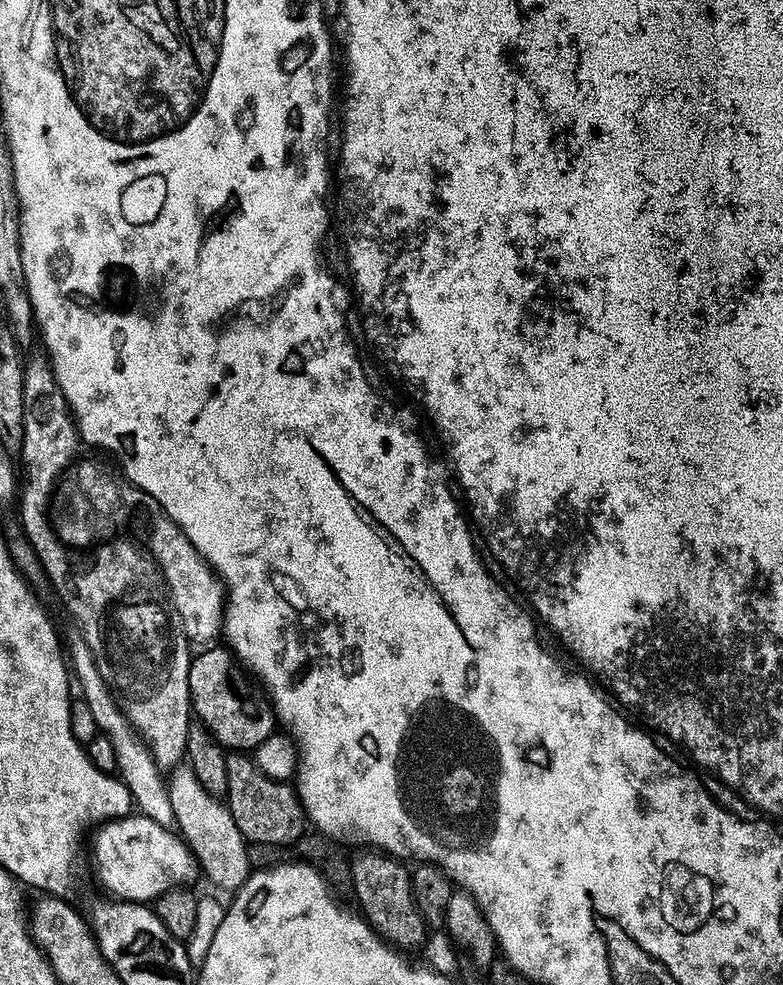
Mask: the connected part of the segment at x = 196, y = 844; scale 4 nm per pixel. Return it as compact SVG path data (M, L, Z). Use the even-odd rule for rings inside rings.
M180 764L171 771L168 781L173 819L179 833L193 852L199 867L207 878L229 892L235 892L248 880L252 873L248 856L248 843L238 830L227 805L202 786L191 765Z

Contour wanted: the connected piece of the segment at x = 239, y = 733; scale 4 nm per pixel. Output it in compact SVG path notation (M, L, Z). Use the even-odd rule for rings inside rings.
M216 646L205 647L208 648L205 652L197 651L192 657L190 666L192 711L222 747L247 753L249 750L255 750L260 743L265 742L277 731L276 711L272 709L271 700L262 699L257 685L249 679L245 669L231 651L224 646L212 647Z

